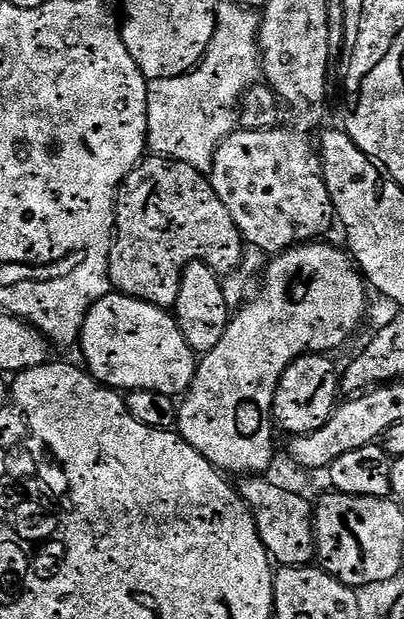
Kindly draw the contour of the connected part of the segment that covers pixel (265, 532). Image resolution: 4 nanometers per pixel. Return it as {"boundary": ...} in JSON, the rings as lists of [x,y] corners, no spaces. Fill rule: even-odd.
{"boundary":[[[245,477],[240,480],[239,494],[249,505],[259,537],[269,551],[269,558],[278,568],[307,567],[314,562],[317,553],[317,538],[313,532],[315,507],[301,495],[268,483],[265,477]]]}

